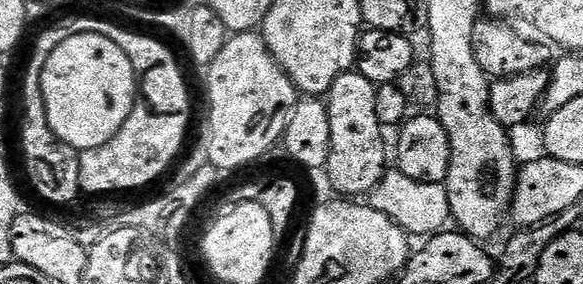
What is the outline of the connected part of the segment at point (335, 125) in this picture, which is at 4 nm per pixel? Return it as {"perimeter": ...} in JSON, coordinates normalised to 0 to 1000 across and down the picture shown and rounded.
{"perimeter":[[[599,254],[580,268],[559,335],[566,408],[566,549],[559,616],[564,648],[583,680],[578,687],[604,704],[636,687],[669,585],[669,528],[659,518],[662,458],[648,423],[647,313],[645,292],[628,282],[628,268]]]}

